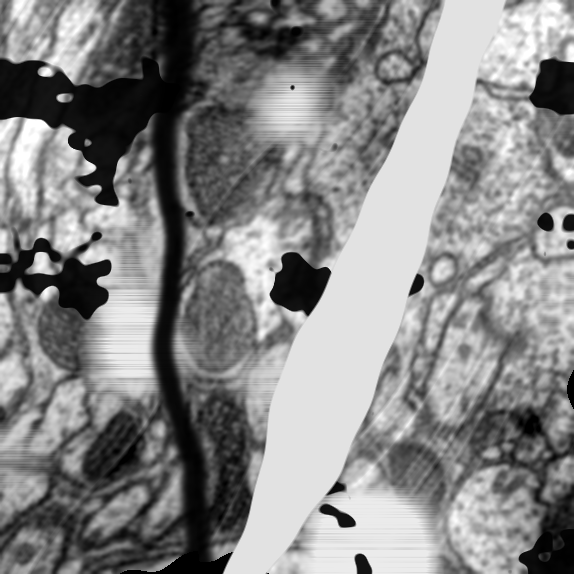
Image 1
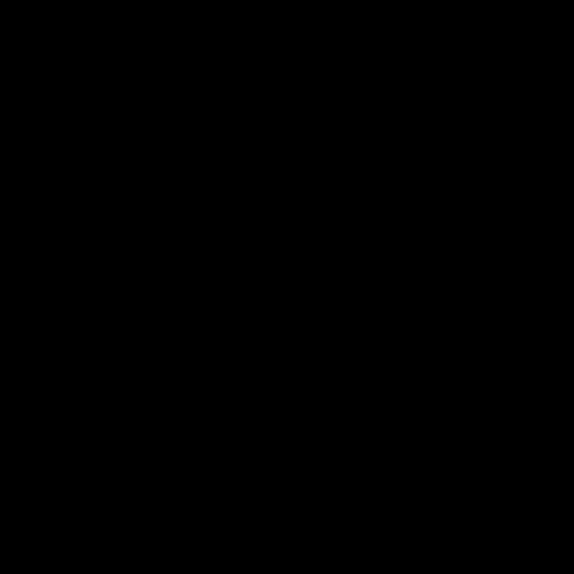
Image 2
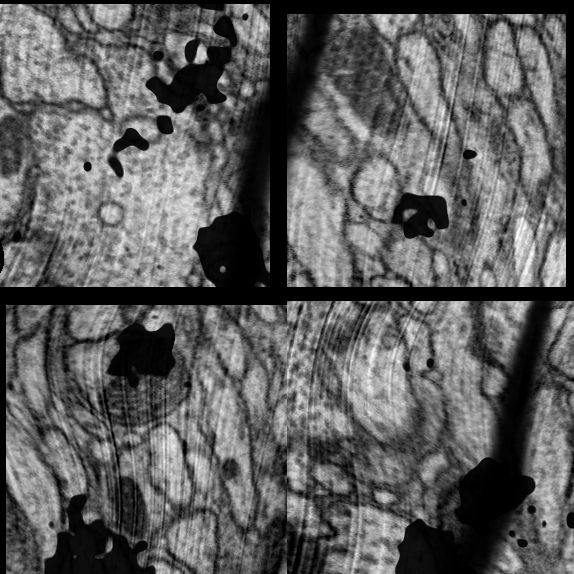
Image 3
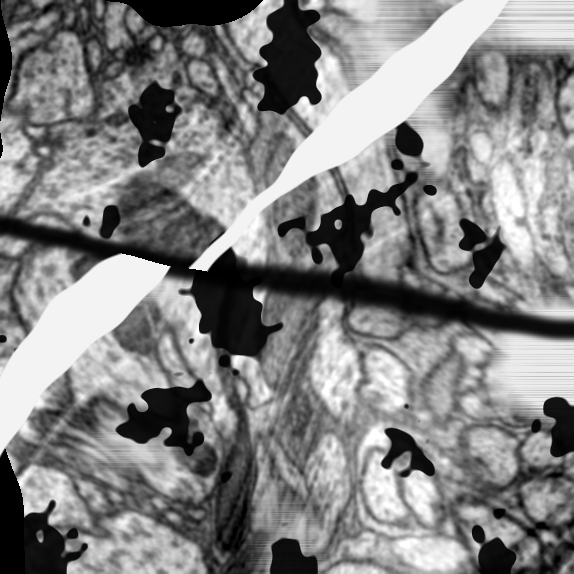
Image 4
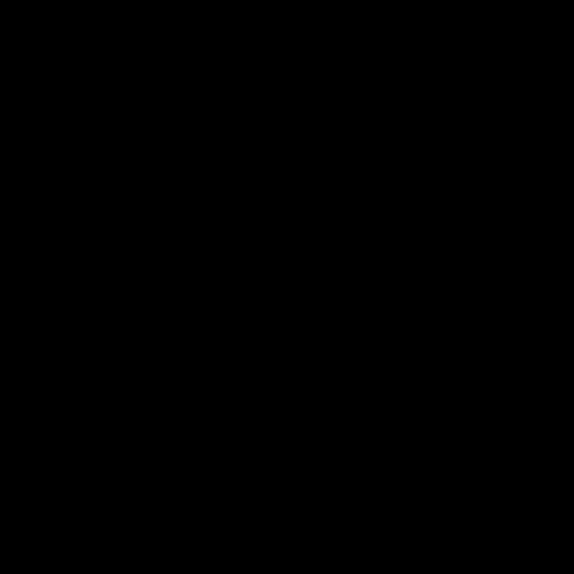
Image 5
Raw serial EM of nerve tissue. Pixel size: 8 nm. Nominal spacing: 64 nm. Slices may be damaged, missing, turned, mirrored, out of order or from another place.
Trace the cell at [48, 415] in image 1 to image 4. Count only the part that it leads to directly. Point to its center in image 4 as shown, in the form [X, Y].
[539, 450]

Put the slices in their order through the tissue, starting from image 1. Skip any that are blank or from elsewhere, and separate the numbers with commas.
1, 3, 4

